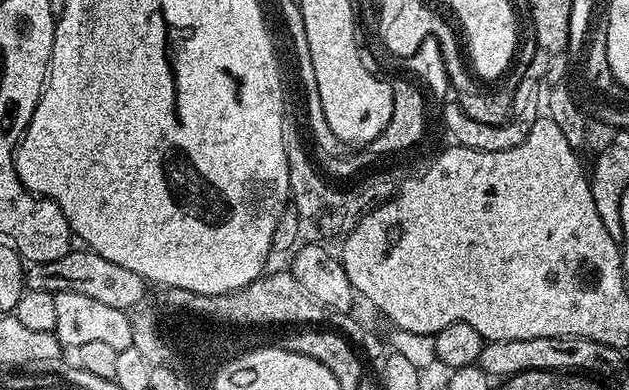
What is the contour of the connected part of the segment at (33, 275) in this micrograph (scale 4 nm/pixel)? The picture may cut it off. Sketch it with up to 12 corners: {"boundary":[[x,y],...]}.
{"boundary":[[86,247],[34,262],[25,285],[131,311],[145,280]]}

